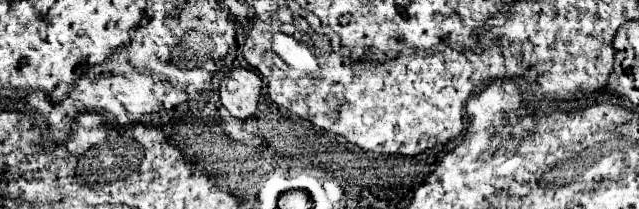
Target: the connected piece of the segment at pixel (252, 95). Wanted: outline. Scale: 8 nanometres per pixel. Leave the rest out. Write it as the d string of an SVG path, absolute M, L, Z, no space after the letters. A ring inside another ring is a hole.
M236 68L226 80L220 82L220 102L234 118L248 120L258 108L260 90L262 80L256 72Z

